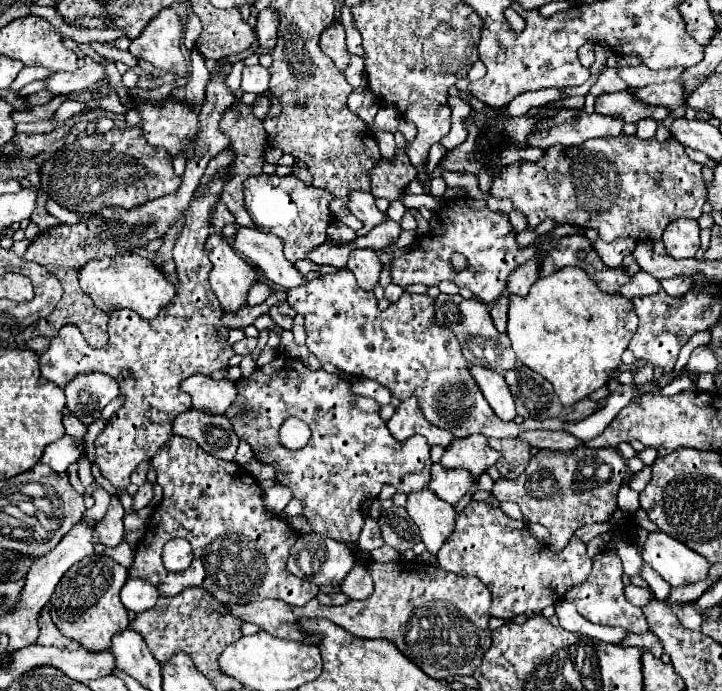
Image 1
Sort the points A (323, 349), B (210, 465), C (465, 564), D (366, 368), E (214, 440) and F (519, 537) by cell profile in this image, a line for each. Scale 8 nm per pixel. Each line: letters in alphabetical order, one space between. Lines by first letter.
A D
B
C F
E

